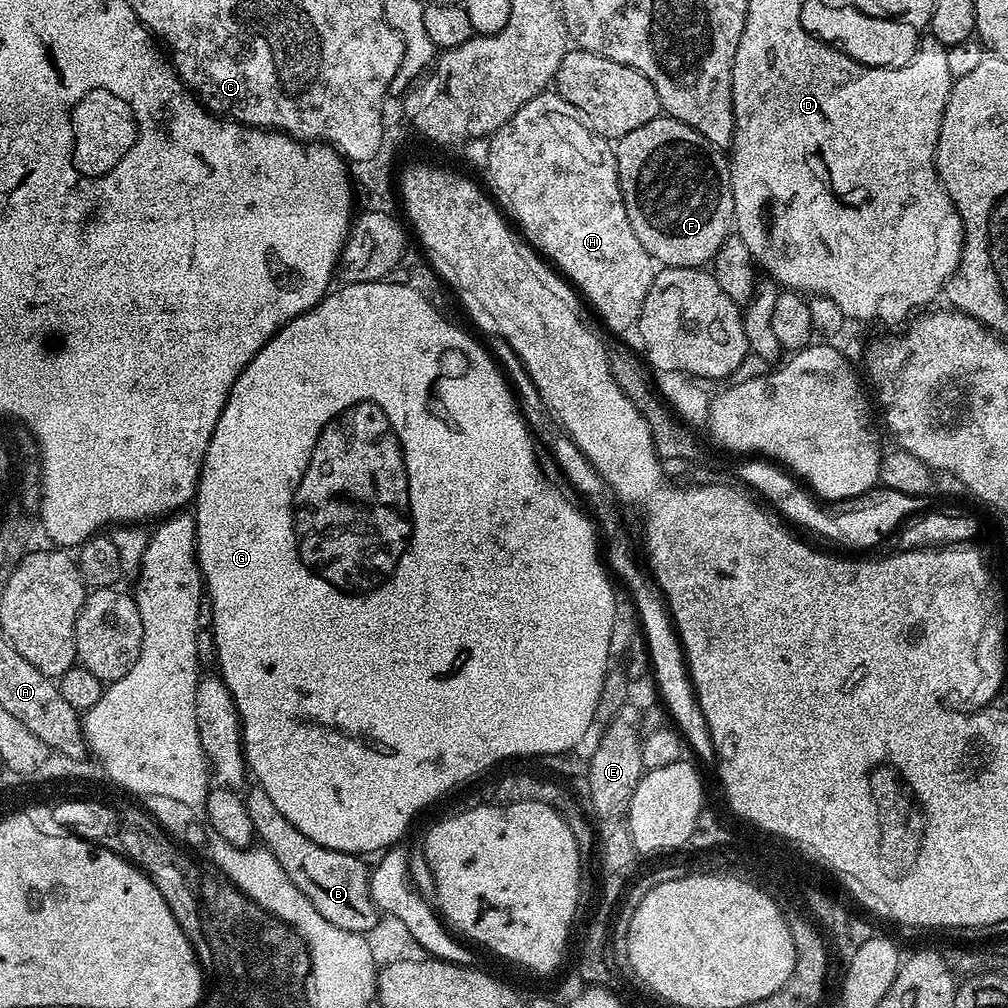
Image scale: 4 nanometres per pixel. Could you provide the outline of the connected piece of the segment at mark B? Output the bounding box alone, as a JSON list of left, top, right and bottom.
[244,784,380,934]

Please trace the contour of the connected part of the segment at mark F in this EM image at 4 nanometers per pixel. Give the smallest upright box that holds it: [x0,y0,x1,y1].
[614,114,734,268]

